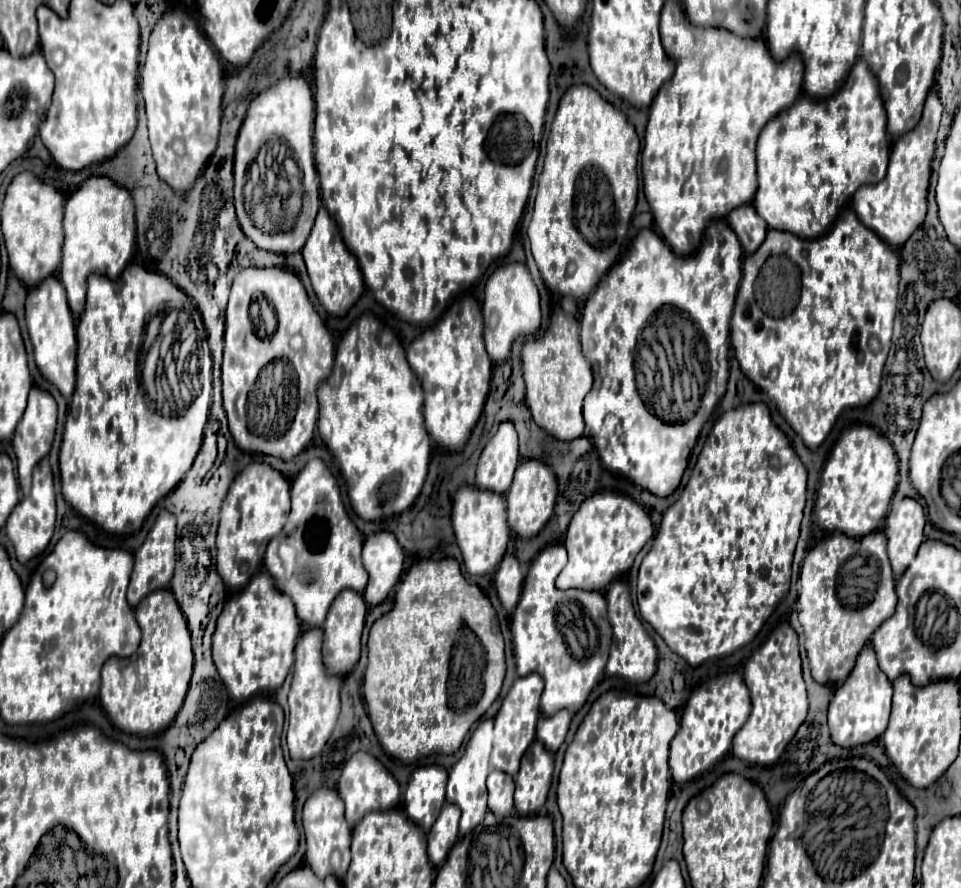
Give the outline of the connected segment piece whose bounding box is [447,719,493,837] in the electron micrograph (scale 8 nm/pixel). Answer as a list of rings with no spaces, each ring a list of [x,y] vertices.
[[[485,719],[479,723],[479,727],[473,731],[471,739],[465,745],[463,757],[451,767],[449,781],[447,781],[447,801],[459,805],[461,809],[461,823],[459,823],[459,835],[467,835],[487,813],[487,787],[485,779],[489,773],[489,755],[493,747],[493,719]]]

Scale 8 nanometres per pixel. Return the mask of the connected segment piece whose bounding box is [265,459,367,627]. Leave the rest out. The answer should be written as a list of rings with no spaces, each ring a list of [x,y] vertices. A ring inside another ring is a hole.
[[[311,459],[291,483],[287,537],[273,539],[265,553],[265,571],[275,579],[277,587],[293,599],[297,617],[303,623],[309,627],[323,625],[333,599],[343,589],[353,589],[357,593],[365,591],[367,571],[361,563],[361,547],[363,535],[345,511],[337,481],[323,459]],[[283,547],[295,551],[295,561],[289,563],[289,567],[281,557]]]

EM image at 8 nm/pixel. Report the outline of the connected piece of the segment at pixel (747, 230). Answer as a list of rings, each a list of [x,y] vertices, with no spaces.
[[[753,203],[735,207],[729,213],[729,225],[733,227],[735,235],[739,237],[745,255],[751,255],[765,241],[767,223],[765,223],[765,219],[761,219],[761,215],[757,215],[757,209],[753,207]]]

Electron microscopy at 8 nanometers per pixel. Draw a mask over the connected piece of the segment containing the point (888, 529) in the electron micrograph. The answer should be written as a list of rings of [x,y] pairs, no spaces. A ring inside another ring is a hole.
[[[913,497],[893,499],[883,533],[887,535],[887,551],[895,577],[903,575],[903,571],[915,559],[919,545],[925,541],[923,525],[923,507]]]

